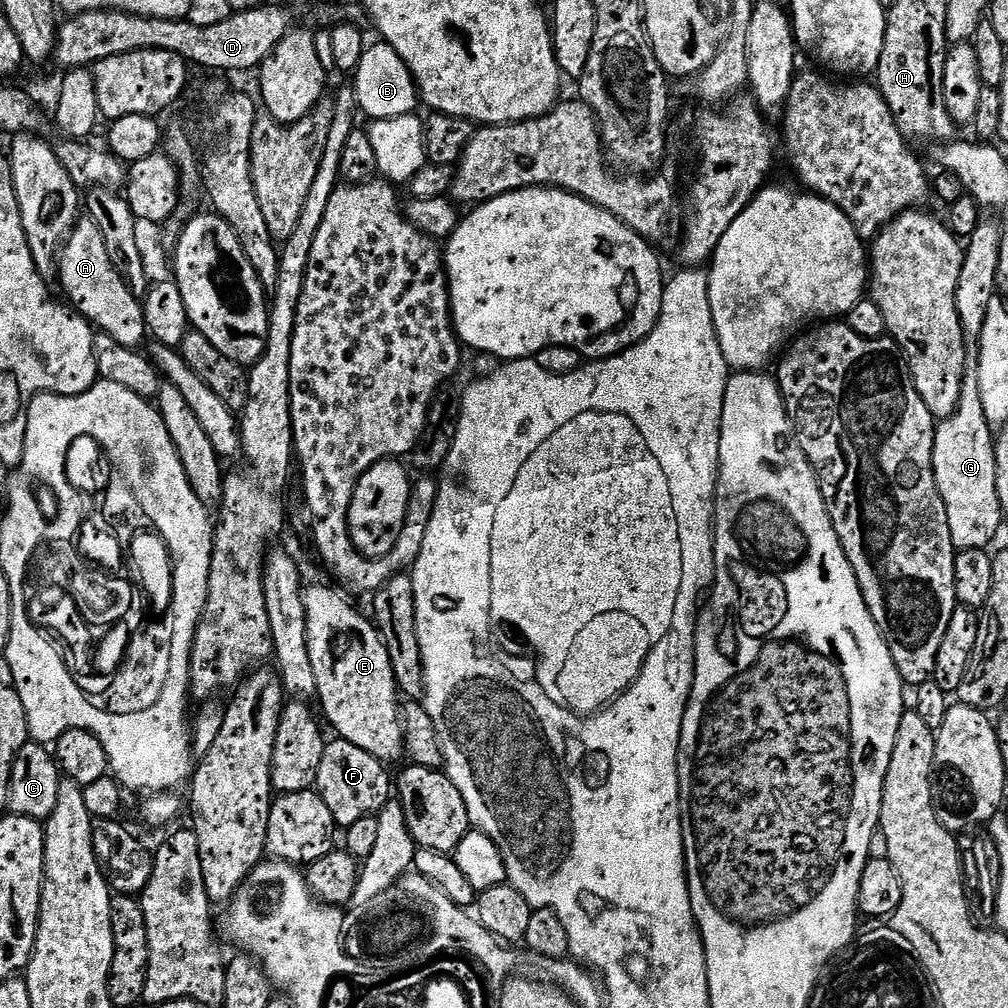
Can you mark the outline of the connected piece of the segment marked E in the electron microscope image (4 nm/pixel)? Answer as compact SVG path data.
M308 587L302 592L310 666L314 666L316 696L324 707L323 719L336 727L339 739L349 740L374 758L391 762L403 757L405 751L402 704L396 701L398 689L390 654L375 623L351 608L336 592Z

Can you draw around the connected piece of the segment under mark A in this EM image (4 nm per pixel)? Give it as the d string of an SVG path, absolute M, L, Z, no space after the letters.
M91 218L77 219L75 228L64 241L58 257L59 276L60 284L68 295L67 303L89 324L108 333L127 348L139 349L145 343L146 327L141 301L132 297L125 277L112 265L106 242Z

